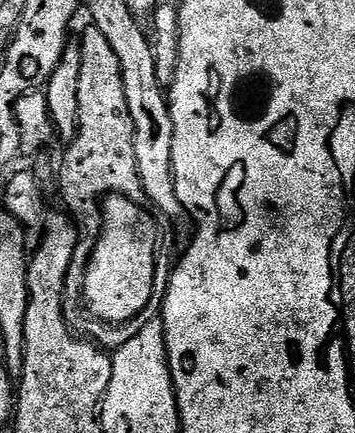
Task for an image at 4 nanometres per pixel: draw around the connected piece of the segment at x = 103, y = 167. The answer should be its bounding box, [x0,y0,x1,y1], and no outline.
[61,28,145,234]

